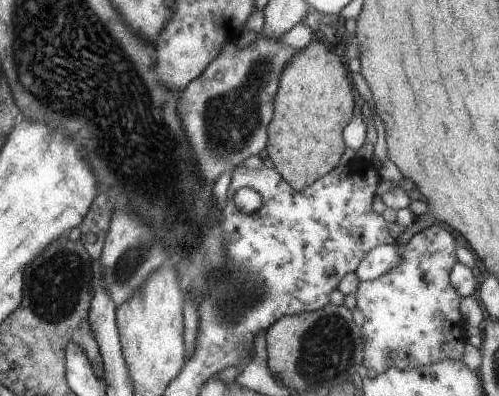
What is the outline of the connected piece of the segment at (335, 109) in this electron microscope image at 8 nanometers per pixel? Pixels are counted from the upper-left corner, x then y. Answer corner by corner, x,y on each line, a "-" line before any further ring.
311,40
280,72
265,149
273,168
296,191
330,172
345,148
342,131
352,118
354,100
347,71
343,59

